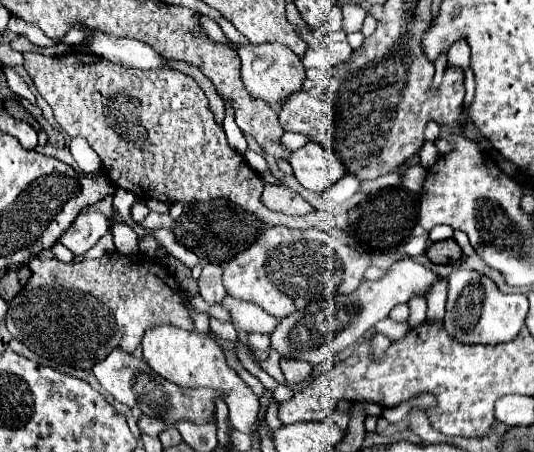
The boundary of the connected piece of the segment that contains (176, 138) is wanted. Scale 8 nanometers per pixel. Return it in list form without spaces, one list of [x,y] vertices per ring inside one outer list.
[[[71,51],[59,57],[45,57],[39,53],[25,53],[25,69],[31,75],[37,91],[51,105],[55,119],[71,137],[85,137],[103,161],[105,175],[121,189],[131,191],[139,199],[157,199],[163,203],[193,203],[211,199],[229,199],[257,217],[265,225],[283,227],[325,227],[323,213],[315,211],[305,217],[291,217],[275,213],[261,205],[263,179],[249,169],[245,159],[227,145],[225,131],[215,123],[209,109],[209,99],[193,77],[175,69],[137,71],[113,65],[93,53]]]

